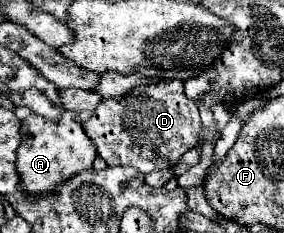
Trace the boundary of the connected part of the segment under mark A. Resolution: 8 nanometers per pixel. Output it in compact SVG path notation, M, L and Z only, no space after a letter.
M64 111L62 117L46 119L42 115L30 115L22 121L22 145L18 147L18 175L22 189L28 193L50 193L62 181L72 175L90 169L94 157L98 155L90 137L82 129L82 121L90 119L92 113L70 113Z

